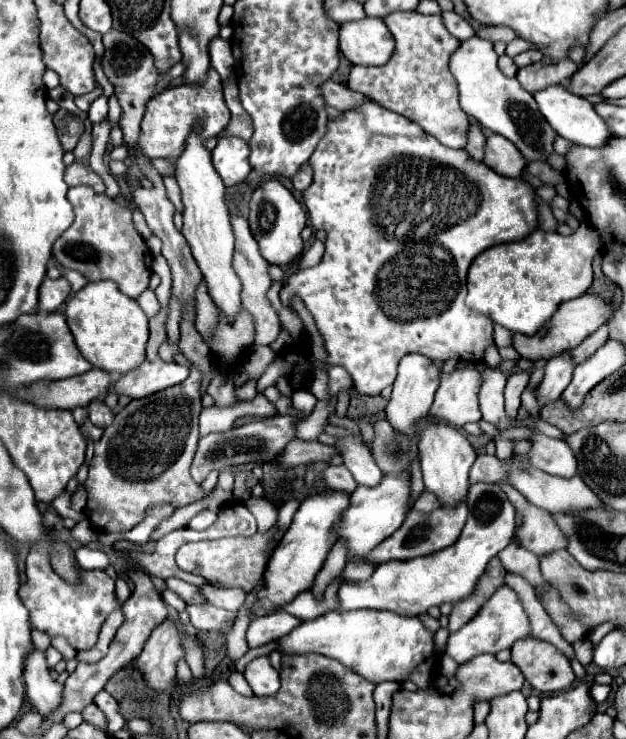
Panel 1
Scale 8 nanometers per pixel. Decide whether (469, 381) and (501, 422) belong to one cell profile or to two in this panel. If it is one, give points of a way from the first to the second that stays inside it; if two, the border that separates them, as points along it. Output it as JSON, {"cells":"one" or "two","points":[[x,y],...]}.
{"cells":"two","points":[[480,372],[480,388],[478,391],[478,399],[482,419]]}

